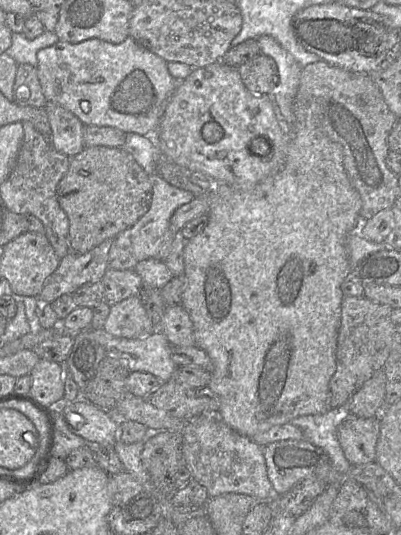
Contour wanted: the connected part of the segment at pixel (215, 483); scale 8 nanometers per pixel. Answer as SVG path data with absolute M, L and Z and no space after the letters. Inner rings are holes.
M211 413L189 420L180 434L184 463L192 479L206 488L209 498L239 493L266 502L273 497L274 489L267 475L263 449L251 438L239 434Z

